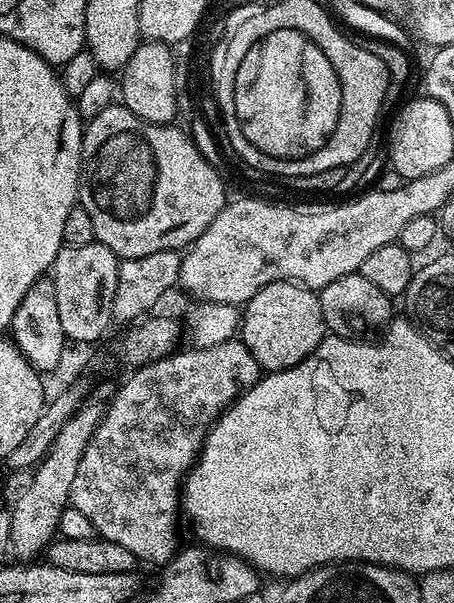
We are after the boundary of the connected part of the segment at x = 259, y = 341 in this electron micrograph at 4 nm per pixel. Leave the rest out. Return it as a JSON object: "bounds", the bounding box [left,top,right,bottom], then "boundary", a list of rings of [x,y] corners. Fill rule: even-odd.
{"bounds":[238,280,325,373],"boundary":[[[279,280],[258,290],[243,305],[238,336],[265,373],[298,366],[324,341],[325,335],[319,295],[302,284]]]}

